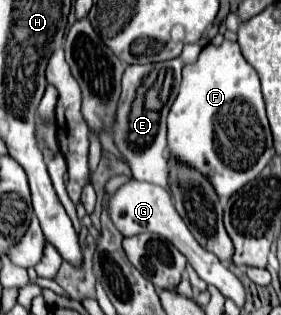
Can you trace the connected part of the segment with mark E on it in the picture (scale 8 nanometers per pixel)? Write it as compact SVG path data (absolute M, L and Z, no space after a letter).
M186 44L182 54L174 60L156 64L130 64L122 76L122 98L118 106L114 142L126 156L132 176L150 184L168 188L168 164L166 164L166 116L176 100L180 88L182 66L194 62L202 50L202 44Z

